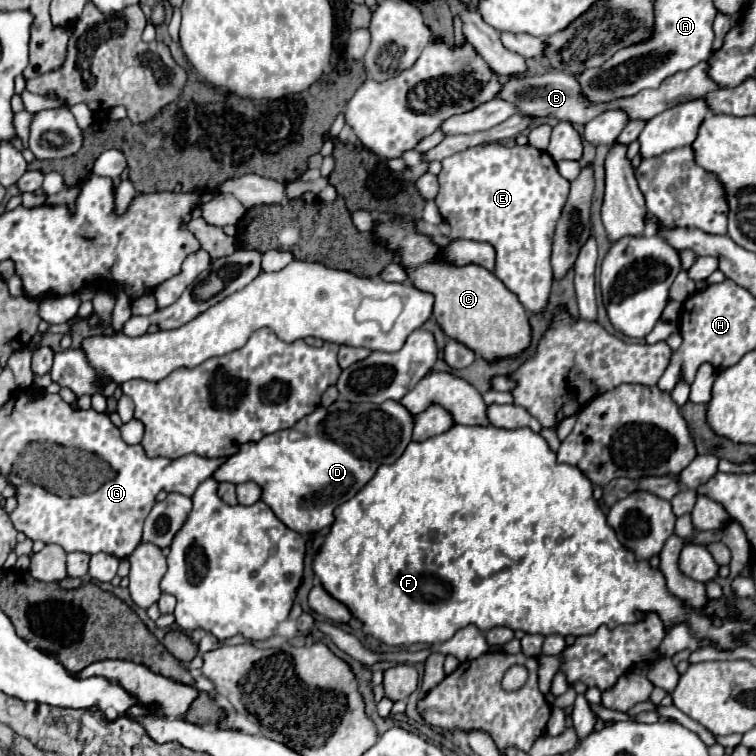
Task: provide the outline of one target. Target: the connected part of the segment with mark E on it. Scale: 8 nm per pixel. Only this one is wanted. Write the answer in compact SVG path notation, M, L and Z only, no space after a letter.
M498 143L478 145L466 151L460 151L442 161L442 171L438 175L440 193L436 197L436 205L442 217L450 223L450 237L458 239L474 239L486 241L496 249L496 271L494 275L520 299L520 303L536 313L546 307L548 293L552 285L552 239L554 225L562 215L562 205L566 205L566 197L570 191L570 183L558 175L556 163L544 151L538 151L530 145L524 147L504 147Z

